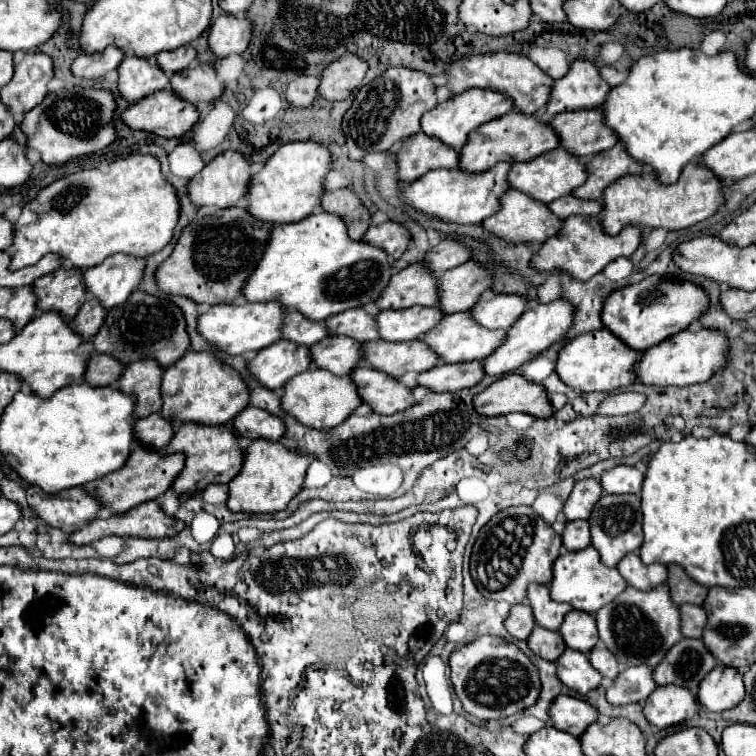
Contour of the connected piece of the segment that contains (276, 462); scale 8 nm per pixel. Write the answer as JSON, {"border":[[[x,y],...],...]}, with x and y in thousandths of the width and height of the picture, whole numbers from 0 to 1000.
{"border":[[[333,583],[323,599],[320,623],[302,639],[302,673],[312,679],[365,679],[378,673],[399,647],[399,636],[413,607],[415,604],[410,602],[381,597],[368,583]]]}

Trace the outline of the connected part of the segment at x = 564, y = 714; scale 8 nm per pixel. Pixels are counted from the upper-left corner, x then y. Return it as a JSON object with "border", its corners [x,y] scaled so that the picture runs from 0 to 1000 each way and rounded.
{"border":[[[741,919],[728,935],[728,948],[733,954],[733,962],[767,975],[775,962],[791,951],[791,938],[783,935],[775,925]]]}

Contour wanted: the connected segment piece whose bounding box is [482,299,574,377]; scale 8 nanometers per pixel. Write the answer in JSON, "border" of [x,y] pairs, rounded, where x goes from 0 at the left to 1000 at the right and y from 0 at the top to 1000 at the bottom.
{"border":[[[741,396],[722,401],[722,403],[709,403],[706,409],[693,411],[683,427],[669,438],[669,448],[661,454],[659,462],[653,462],[648,467],[648,472],[643,472],[638,478],[638,488],[643,496],[651,499],[661,499],[669,493],[683,491],[688,483],[704,478],[714,464],[725,462],[733,451],[741,451],[749,443],[749,433],[754,433],[754,417],[757,417],[757,406],[754,401],[743,401]]]}

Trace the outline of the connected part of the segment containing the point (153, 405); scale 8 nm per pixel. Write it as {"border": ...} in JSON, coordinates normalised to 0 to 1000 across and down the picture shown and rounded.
{"border":[[[190,475],[190,478],[167,483],[164,493],[159,496],[153,515],[180,528],[177,554],[188,554],[188,552],[196,552],[212,544],[214,538],[214,525],[212,525],[214,491],[217,488],[212,488],[209,480],[204,480],[201,475]]]}

